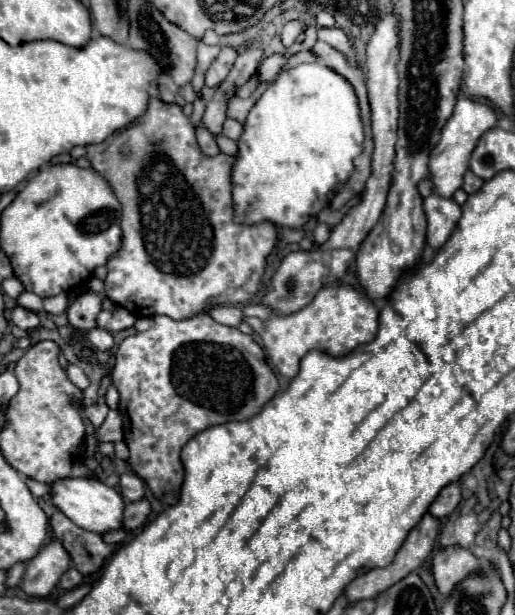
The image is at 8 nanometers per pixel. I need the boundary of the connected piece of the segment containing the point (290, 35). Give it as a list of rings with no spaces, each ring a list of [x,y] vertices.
[[[290,21],[290,23],[286,23],[284,29],[282,29],[282,35],[280,35],[284,47],[290,47],[290,45],[296,41],[296,37],[298,37],[300,31],[302,31],[302,23],[300,23],[300,21]]]

